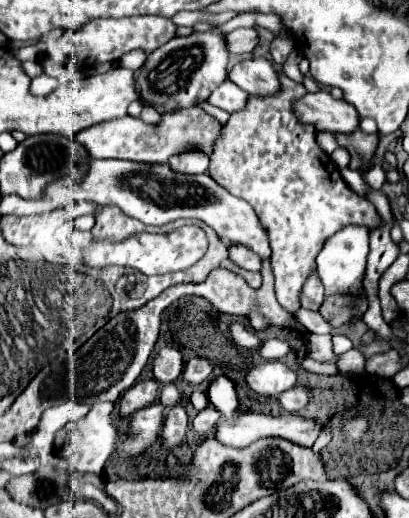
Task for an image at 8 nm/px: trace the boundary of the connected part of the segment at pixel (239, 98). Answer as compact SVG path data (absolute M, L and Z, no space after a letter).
M224 80L222 86L218 86L212 96L208 98L208 102L212 106L218 106L222 110L226 110L228 114L242 110L248 102L248 94L244 94L244 90L240 90L232 80Z

